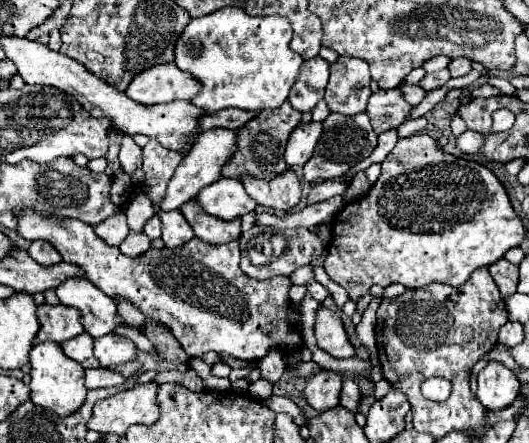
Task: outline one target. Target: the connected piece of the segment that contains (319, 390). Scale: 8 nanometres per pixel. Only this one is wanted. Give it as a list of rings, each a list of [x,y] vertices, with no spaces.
[[[320,371],[308,379],[308,385],[304,389],[306,401],[318,409],[326,411],[336,405],[340,405],[340,389],[342,389],[342,375],[334,371]]]

